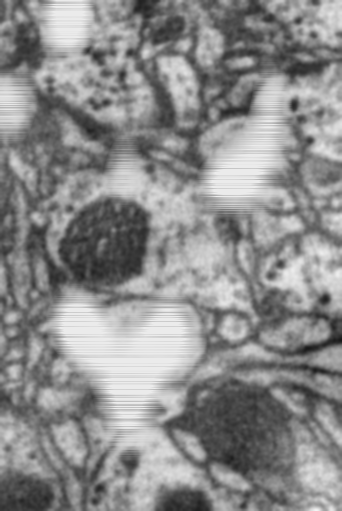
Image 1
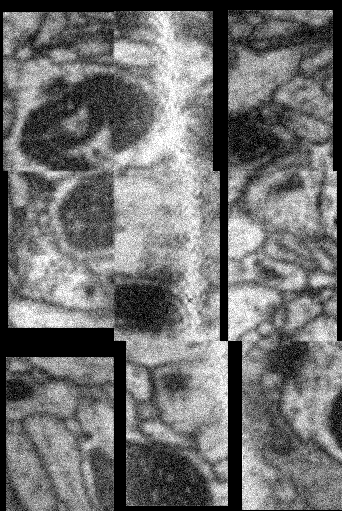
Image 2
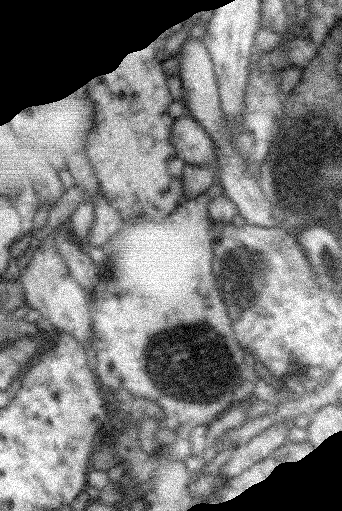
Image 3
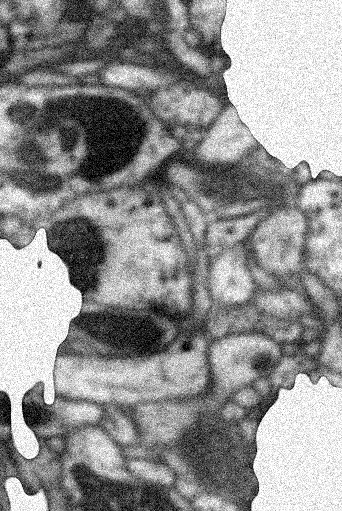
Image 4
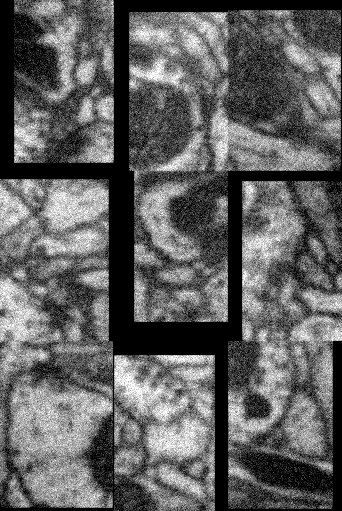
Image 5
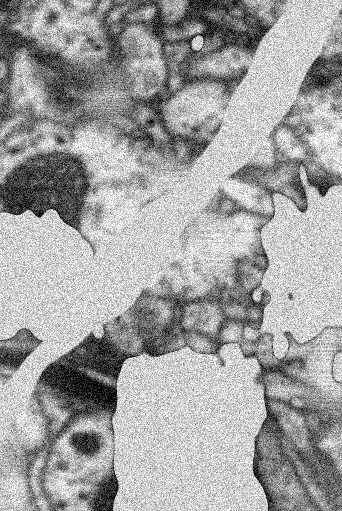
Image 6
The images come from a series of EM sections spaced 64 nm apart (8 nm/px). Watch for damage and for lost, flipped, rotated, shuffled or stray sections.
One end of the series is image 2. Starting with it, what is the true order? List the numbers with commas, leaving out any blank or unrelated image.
2, 4, 5, 6, 1, 3

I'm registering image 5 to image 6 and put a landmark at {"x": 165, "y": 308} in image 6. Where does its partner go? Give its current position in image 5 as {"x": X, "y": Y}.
{"x": 62, "y": 366}

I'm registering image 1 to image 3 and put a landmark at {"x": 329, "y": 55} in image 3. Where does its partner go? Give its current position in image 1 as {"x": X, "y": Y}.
{"x": 333, "y": 492}

